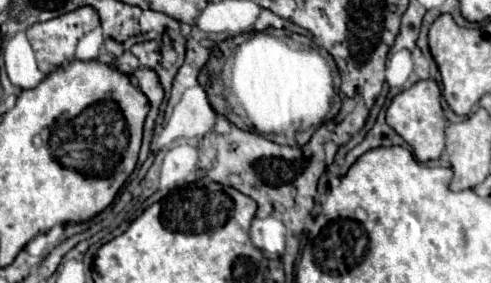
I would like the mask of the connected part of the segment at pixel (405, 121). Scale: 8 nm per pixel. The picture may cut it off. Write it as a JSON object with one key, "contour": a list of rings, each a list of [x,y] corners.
{"contour":[[[420,80],[408,90],[394,96],[392,104],[386,110],[386,124],[394,128],[414,150],[418,162],[430,162],[442,156],[444,152],[444,128],[446,118],[440,104],[440,88],[434,80]]]}

